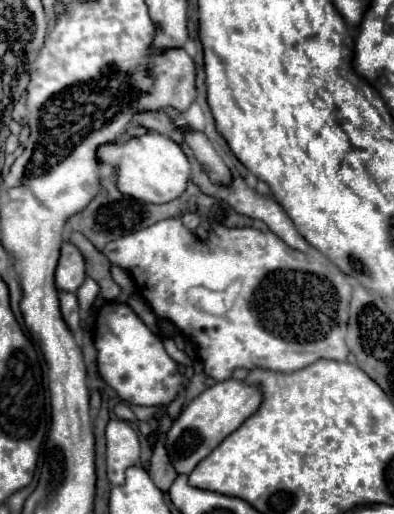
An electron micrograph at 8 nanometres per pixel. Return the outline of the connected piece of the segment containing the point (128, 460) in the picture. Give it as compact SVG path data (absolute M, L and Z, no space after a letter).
M125 420L107 424L107 478L113 486L125 482L125 470L135 466L141 456L139 436Z

